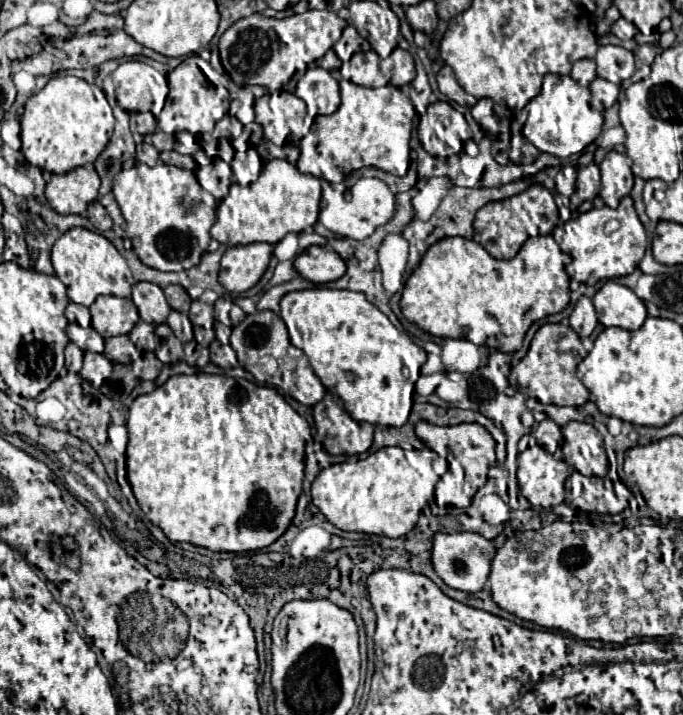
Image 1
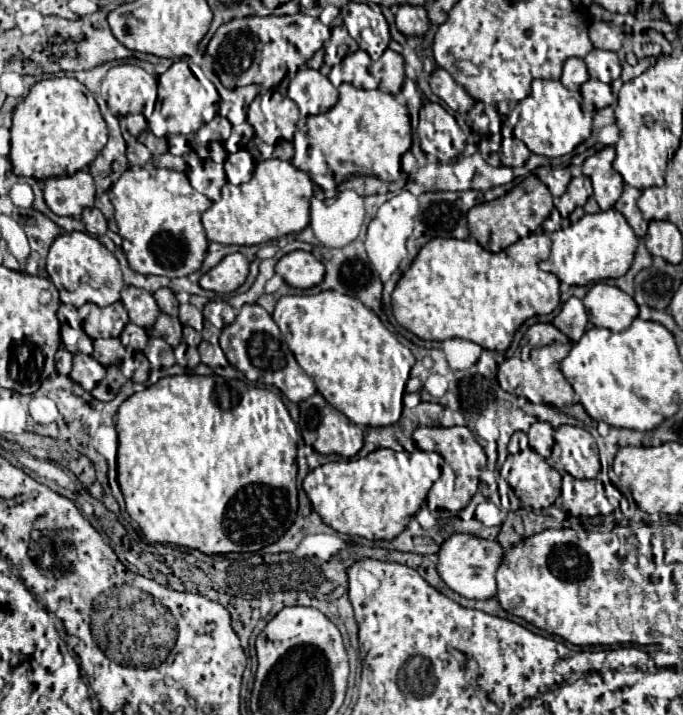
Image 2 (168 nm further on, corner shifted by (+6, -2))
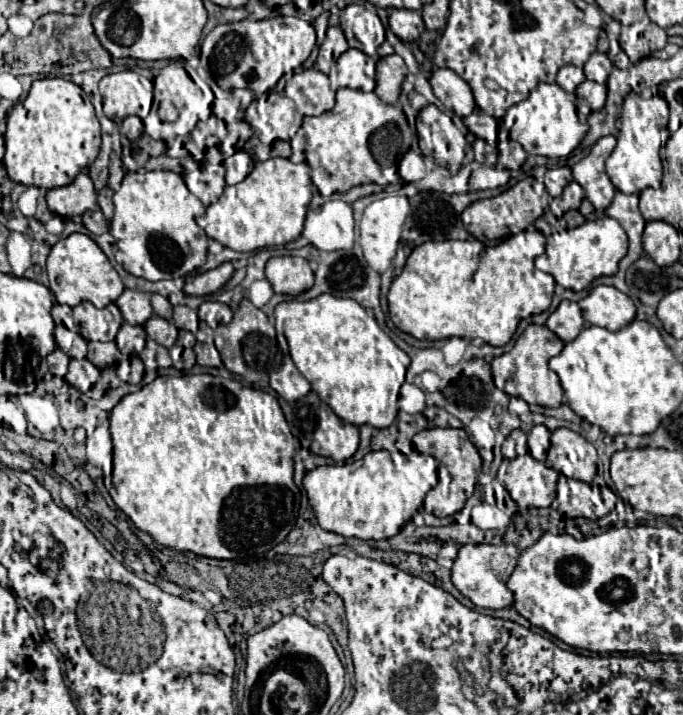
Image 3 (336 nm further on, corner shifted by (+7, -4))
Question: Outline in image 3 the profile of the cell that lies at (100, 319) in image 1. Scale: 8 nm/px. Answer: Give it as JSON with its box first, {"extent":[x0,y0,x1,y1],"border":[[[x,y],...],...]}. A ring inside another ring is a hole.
{"extent":[72,302,124,342],"border":[[[82,302],[76,308],[72,308],[72,315],[84,340],[100,340],[100,342],[114,340],[124,322],[116,304],[96,308],[90,302]]]}

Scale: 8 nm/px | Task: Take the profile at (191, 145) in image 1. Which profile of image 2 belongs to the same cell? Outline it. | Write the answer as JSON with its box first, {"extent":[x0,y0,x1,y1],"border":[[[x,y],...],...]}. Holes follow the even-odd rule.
{"extent":[168,135,191,156],"border":[[[183,135],[169,136],[168,145],[168,151],[173,155],[183,156],[191,151],[189,143]]]}

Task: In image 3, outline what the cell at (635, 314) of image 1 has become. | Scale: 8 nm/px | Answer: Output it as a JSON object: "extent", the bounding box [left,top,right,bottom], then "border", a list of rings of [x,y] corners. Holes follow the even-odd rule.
{"extent":[580,286,636,332],"border":[[[596,286],[588,292],[586,298],[580,302],[584,320],[606,328],[610,332],[616,332],[630,324],[636,318],[636,306],[634,302],[620,290],[612,286]]]}

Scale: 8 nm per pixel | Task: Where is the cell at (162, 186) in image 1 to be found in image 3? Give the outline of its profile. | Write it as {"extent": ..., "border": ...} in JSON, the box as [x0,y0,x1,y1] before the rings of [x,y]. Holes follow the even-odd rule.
{"extent":[110,170,208,280],"border":[[[142,170],[142,172],[126,172],[122,186],[114,192],[114,218],[110,222],[110,234],[116,238],[116,262],[124,266],[126,272],[144,278],[144,280],[166,280],[166,278],[182,278],[206,262],[208,236],[196,224],[196,214],[204,212],[204,204],[186,188],[180,174],[166,170]]]}

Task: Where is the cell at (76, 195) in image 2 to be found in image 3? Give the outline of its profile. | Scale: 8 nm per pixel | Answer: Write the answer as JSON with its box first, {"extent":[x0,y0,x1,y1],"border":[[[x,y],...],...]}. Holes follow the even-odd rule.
{"extent":[46,174,98,218],"border":[[[78,174],[68,186],[48,190],[46,200],[50,212],[60,218],[72,218],[84,214],[86,210],[98,210],[96,190],[86,174]]]}

